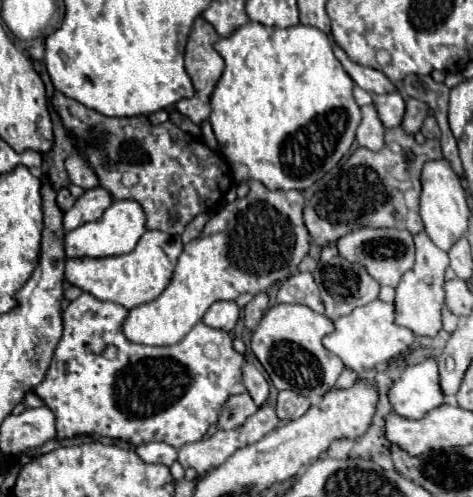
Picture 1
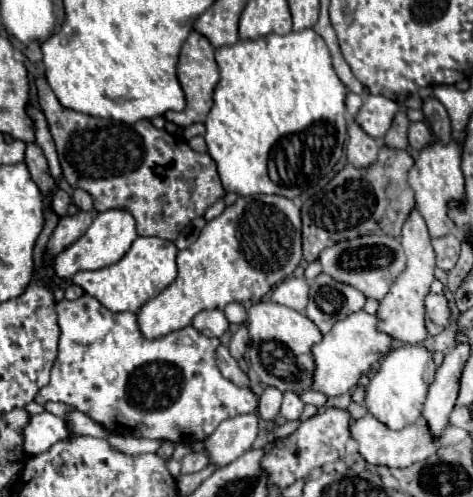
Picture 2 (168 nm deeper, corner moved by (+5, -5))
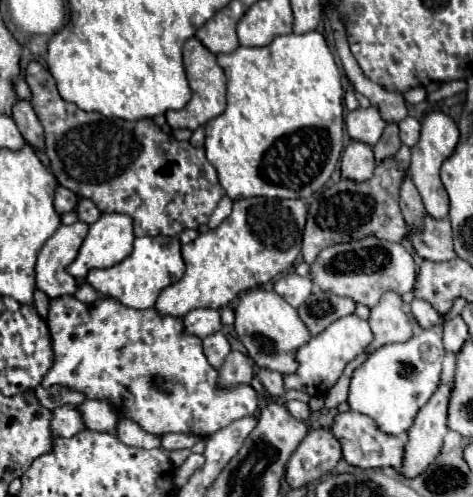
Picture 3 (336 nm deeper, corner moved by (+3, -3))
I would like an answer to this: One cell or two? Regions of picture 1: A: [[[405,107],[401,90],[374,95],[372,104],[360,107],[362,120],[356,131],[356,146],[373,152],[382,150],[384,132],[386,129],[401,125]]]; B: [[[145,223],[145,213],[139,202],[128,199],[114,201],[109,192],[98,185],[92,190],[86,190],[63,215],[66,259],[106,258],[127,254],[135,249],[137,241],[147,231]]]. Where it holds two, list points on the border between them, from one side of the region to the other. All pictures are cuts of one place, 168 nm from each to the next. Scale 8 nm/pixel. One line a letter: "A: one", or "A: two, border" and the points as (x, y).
A: two, border (371, 105), (377, 112), (378, 119), (385, 129)
B: two, border (113, 200), (98, 219), (79, 224), (66, 232)

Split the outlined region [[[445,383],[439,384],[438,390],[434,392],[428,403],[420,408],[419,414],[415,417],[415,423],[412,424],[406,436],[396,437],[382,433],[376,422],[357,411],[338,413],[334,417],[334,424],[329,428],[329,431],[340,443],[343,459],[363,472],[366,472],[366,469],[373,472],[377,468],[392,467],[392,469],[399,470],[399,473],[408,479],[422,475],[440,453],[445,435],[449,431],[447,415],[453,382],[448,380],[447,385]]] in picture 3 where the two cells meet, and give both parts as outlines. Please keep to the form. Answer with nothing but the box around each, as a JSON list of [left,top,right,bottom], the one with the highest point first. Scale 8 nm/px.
[[399,380,452,479],[329,411,406,472]]

